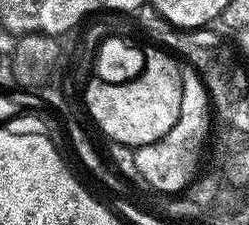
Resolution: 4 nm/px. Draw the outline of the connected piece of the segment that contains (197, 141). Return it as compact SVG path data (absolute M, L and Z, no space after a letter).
M183 63L180 67L180 82L182 83L180 86L180 114L176 118L172 130L168 130L168 134L164 134L164 138L160 138L154 144L145 144L133 149L132 152L134 168L138 171L139 178L148 187L155 188L158 192L179 192L179 194L186 192L191 181L199 175L200 165L204 160L204 149L207 147L208 137L211 135L212 109L210 106L210 95L200 78L200 74L191 64Z

